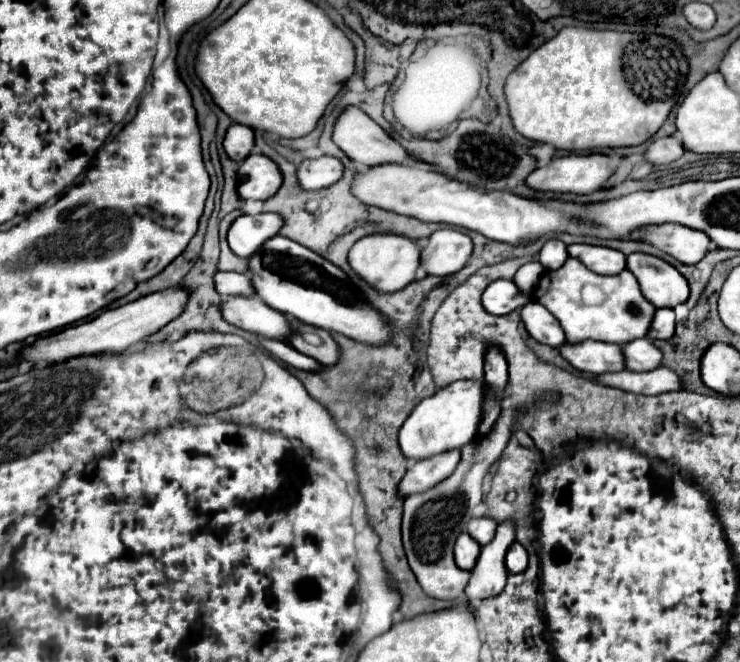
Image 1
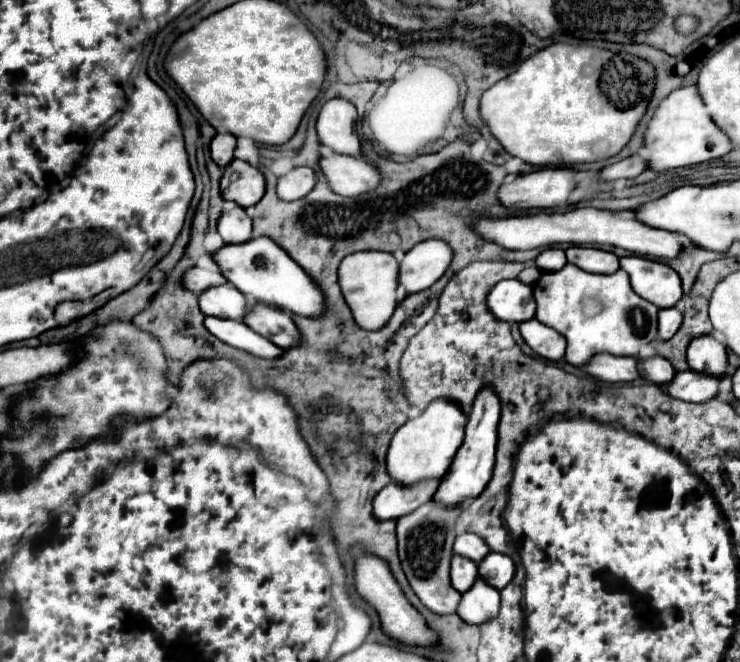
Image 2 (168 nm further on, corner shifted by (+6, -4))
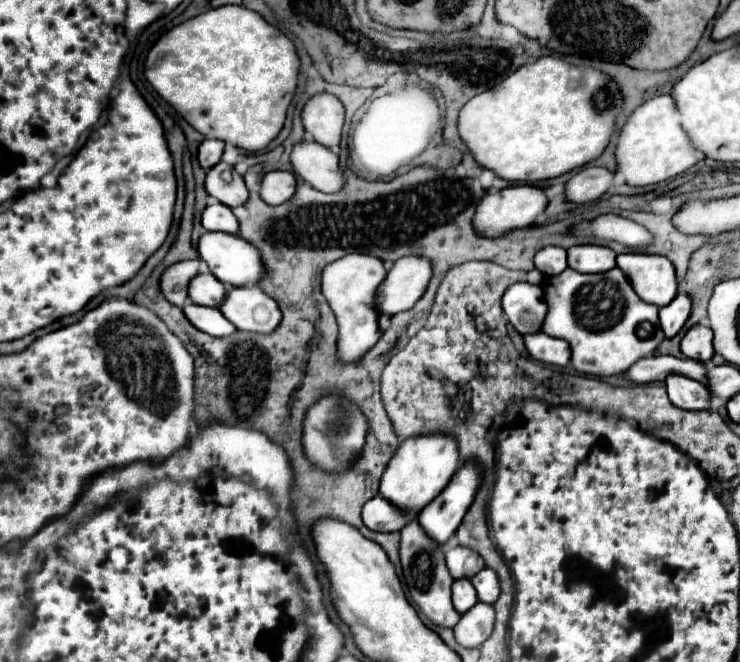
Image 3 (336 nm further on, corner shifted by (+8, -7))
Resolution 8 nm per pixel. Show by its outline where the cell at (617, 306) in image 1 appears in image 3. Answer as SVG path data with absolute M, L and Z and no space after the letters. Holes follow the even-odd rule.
M614 267L606 273L596 275L582 275L572 269L564 269L564 273L556 277L548 277L544 281L546 301L548 301L548 315L544 321L542 331L552 337L566 339L572 347L572 365L578 373L608 377L626 373L638 359L648 357L656 351L656 347L664 341L664 333L658 323L658 307L644 303L624 277L624 273Z

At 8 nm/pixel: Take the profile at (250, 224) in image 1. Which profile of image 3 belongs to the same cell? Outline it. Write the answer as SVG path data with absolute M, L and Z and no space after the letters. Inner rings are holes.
M212 199L204 213L202 213L202 227L206 231L222 231L222 233L236 233L238 221L230 207L220 205L216 199Z

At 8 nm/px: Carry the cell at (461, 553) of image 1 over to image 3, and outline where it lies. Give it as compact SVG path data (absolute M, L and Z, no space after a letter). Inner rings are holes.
M454 581L452 585L452 601L454 601L454 609L464 615L468 609L472 609L478 601L476 601L476 591L472 589L470 581Z

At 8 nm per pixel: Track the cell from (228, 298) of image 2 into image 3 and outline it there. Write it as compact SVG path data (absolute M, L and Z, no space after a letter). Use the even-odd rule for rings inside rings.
M198 273L188 285L188 297L196 305L218 307L226 295L226 285L210 273Z

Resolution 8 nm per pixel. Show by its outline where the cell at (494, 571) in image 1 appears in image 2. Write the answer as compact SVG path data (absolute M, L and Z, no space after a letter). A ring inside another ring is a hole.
M476 578L476 584L462 594L458 604L458 616L468 624L482 624L490 618L496 618L500 606L500 592L494 586L486 586L482 578Z

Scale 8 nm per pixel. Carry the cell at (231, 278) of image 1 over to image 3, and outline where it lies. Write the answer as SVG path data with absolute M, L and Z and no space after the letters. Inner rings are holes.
M188 259L188 261L178 261L170 265L162 277L160 277L160 289L164 297L178 307L184 307L188 303L188 283L190 279L198 275L198 261Z

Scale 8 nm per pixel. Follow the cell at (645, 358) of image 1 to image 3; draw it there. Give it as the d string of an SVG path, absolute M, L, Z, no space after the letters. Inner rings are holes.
M668 375L666 379L670 401L680 409L710 409L710 393L706 385L682 375Z

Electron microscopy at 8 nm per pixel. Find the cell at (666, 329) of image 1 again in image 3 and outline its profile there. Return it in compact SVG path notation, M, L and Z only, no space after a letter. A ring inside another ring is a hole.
M678 293L668 305L660 307L660 327L666 333L666 337L674 337L690 317L692 309L692 297L686 293Z

